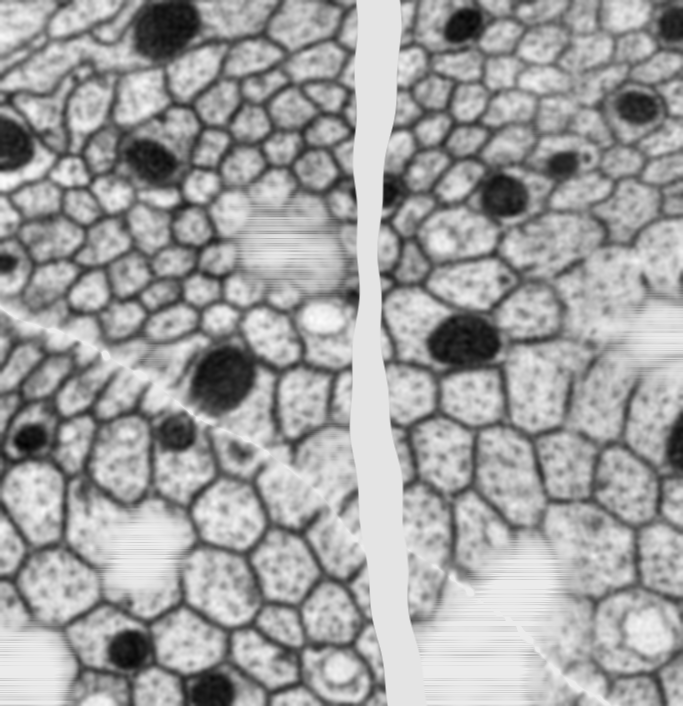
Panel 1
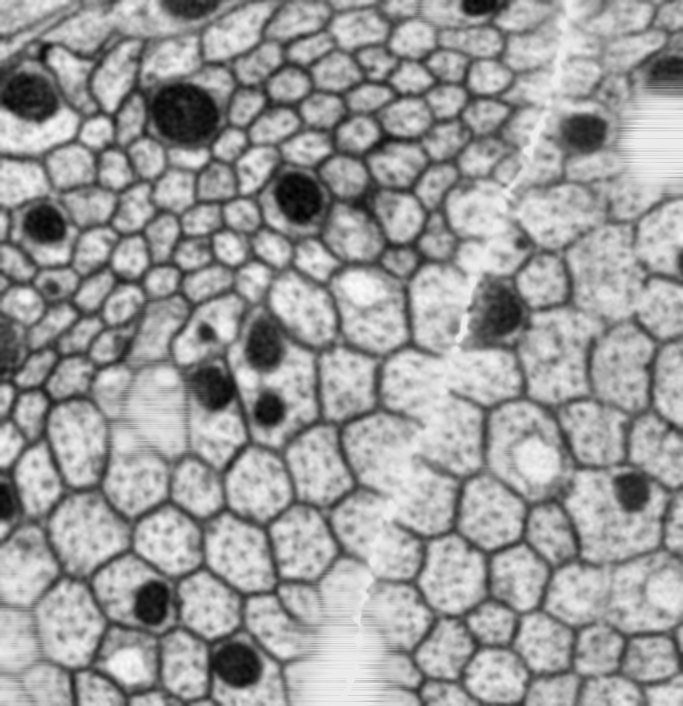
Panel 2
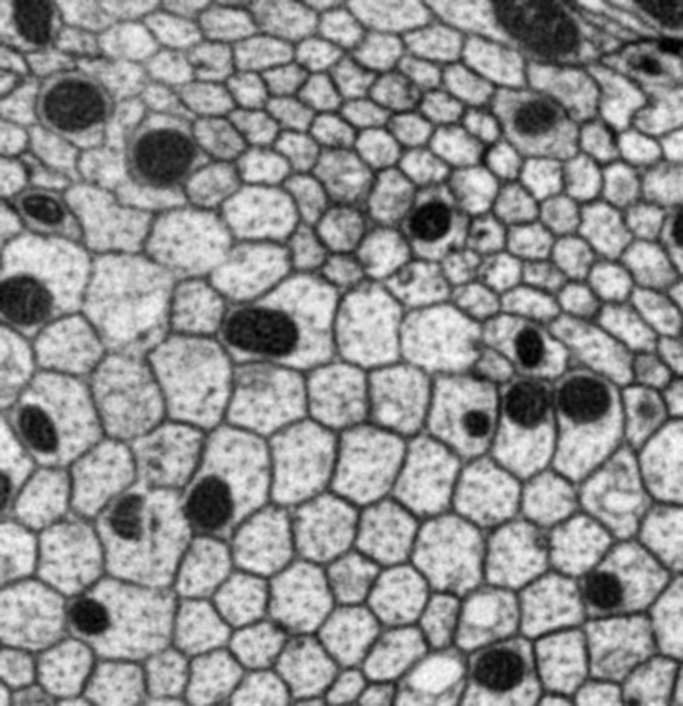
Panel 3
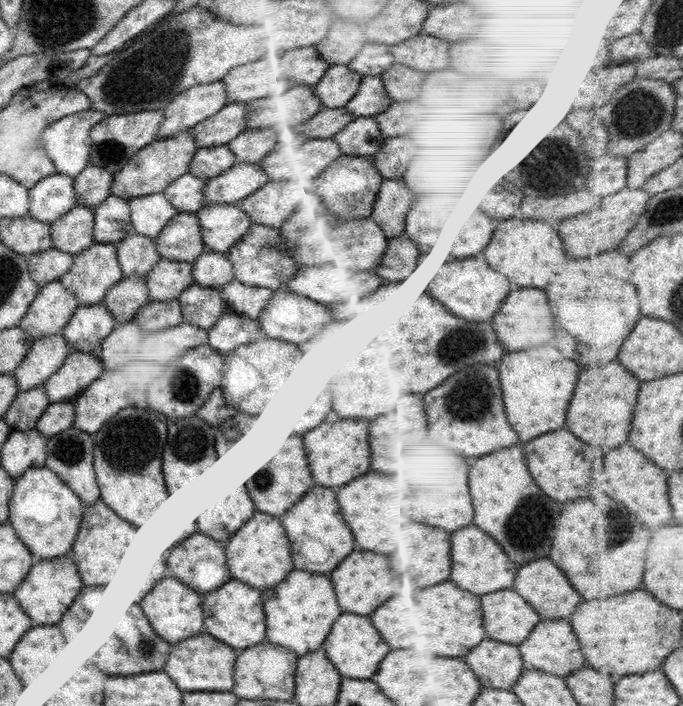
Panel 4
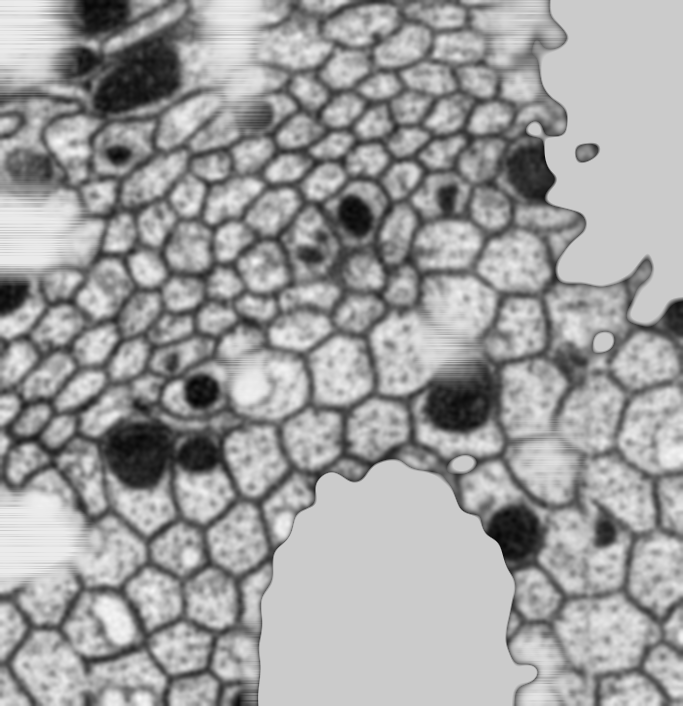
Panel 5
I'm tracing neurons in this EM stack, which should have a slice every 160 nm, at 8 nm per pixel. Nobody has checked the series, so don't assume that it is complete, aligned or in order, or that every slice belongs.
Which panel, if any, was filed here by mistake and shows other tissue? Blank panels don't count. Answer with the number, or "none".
none

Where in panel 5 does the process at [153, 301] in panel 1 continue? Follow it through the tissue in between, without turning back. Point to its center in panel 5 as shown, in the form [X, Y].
[168, 329]

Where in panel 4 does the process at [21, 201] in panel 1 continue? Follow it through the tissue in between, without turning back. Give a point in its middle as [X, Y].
[24, 237]

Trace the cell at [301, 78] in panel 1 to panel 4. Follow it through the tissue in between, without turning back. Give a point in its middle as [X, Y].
[304, 66]

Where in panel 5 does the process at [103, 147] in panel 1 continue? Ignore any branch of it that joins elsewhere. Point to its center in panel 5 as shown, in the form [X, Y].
[99, 198]

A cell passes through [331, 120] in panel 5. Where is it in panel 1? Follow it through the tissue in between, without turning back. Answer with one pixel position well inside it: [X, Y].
[329, 98]

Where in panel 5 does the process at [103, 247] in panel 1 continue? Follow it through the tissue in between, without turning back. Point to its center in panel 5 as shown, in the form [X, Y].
[107, 284]

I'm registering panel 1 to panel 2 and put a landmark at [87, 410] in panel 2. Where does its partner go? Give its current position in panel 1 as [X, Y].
[39, 477]

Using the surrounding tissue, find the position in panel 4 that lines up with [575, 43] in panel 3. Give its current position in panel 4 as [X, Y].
[122, 83]

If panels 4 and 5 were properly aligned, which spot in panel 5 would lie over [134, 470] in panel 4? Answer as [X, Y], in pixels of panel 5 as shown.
[144, 470]

